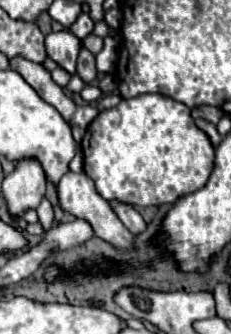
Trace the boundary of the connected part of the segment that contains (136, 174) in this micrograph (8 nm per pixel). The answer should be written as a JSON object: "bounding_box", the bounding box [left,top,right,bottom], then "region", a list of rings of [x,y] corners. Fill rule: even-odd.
{"bounding_box":[82,94,214,206],"region":[[[162,94],[120,100],[116,108],[100,112],[82,138],[82,154],[84,172],[94,180],[98,194],[106,200],[116,198],[132,206],[172,204],[176,198],[204,188],[214,168],[214,146],[208,134],[194,124],[190,108]]]}

